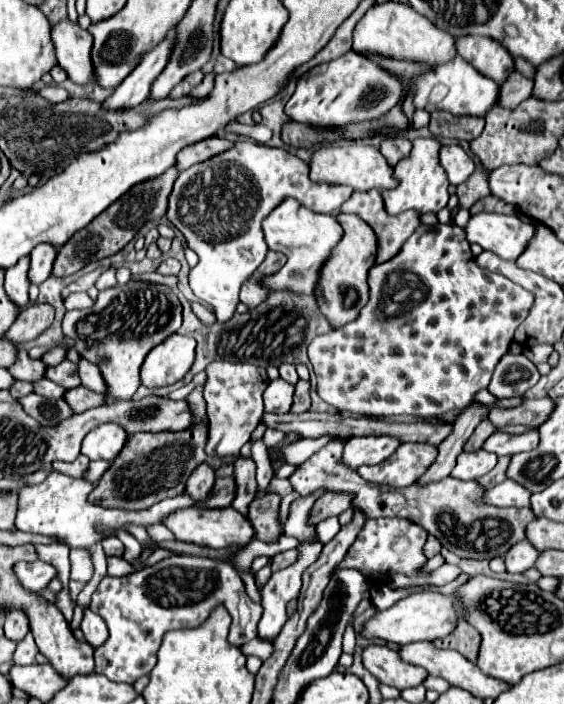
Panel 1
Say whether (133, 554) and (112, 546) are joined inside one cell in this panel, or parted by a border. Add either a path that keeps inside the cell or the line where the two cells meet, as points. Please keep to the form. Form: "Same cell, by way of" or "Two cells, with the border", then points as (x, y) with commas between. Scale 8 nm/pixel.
Two cells, with the border (114, 534), (123, 543), (124, 552), (122, 556)

